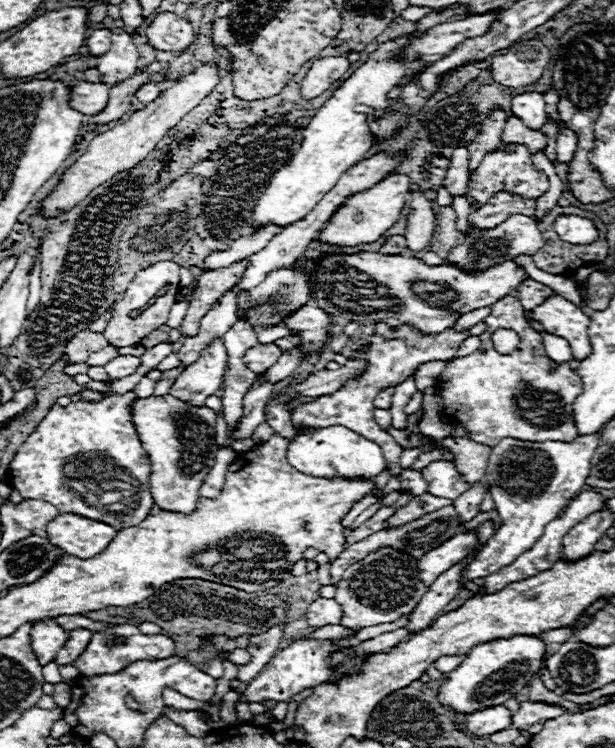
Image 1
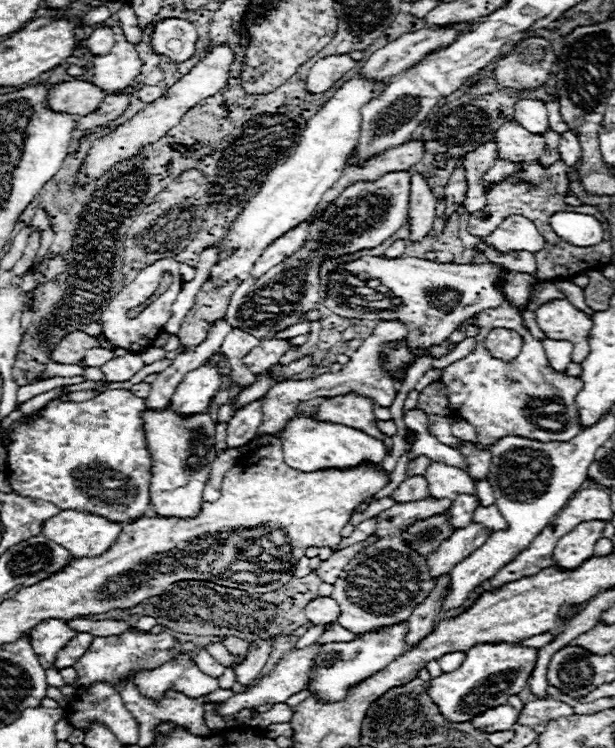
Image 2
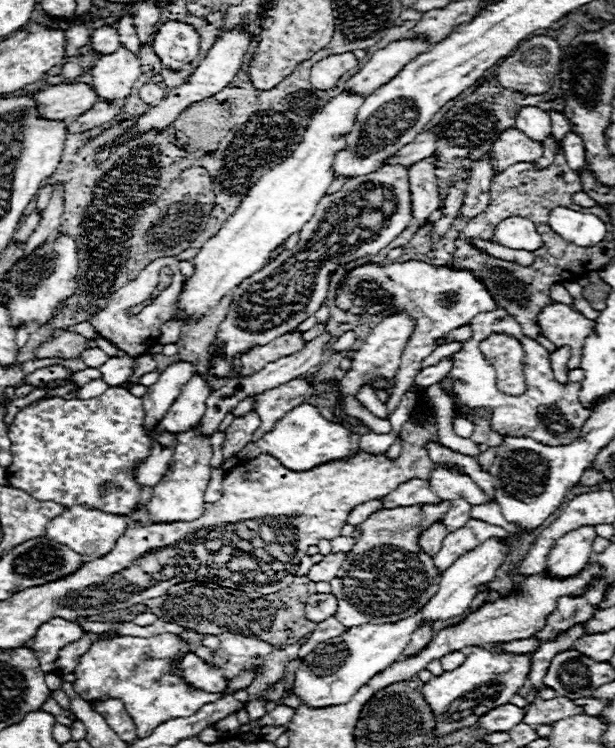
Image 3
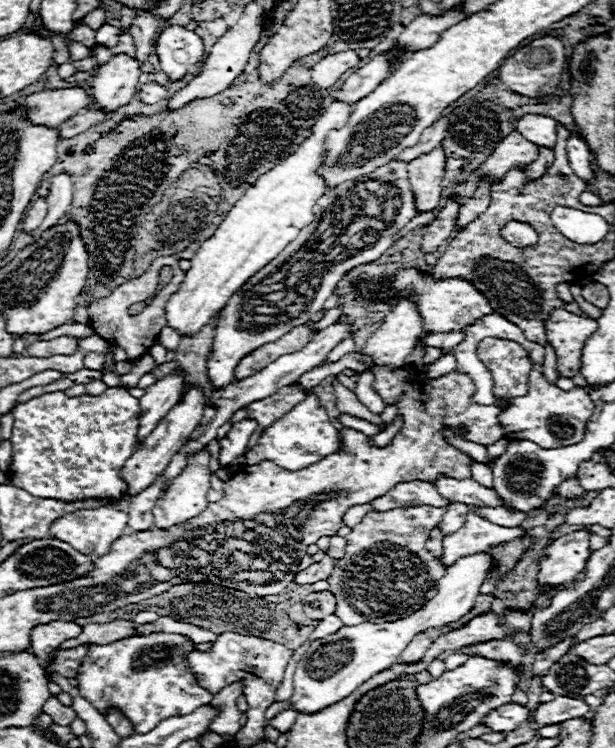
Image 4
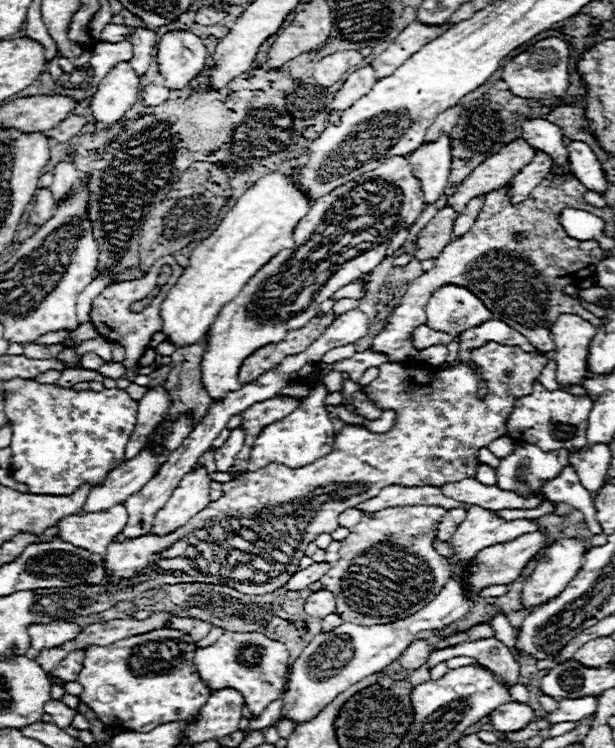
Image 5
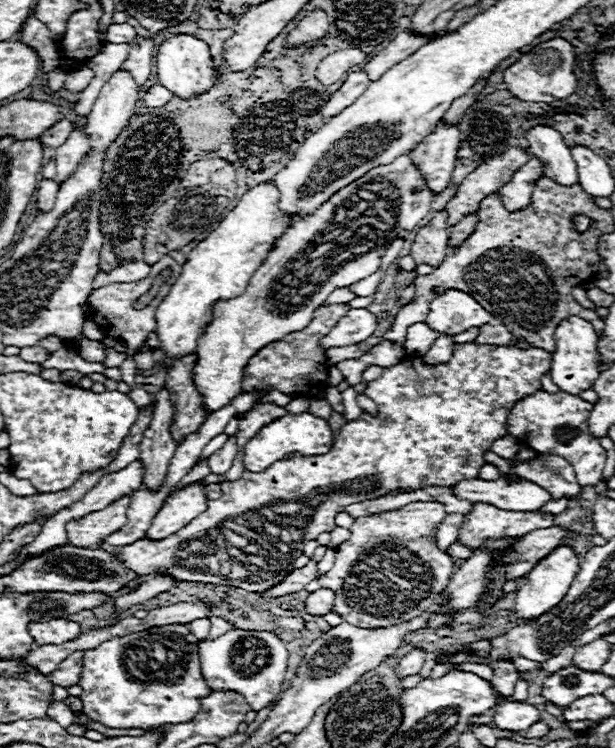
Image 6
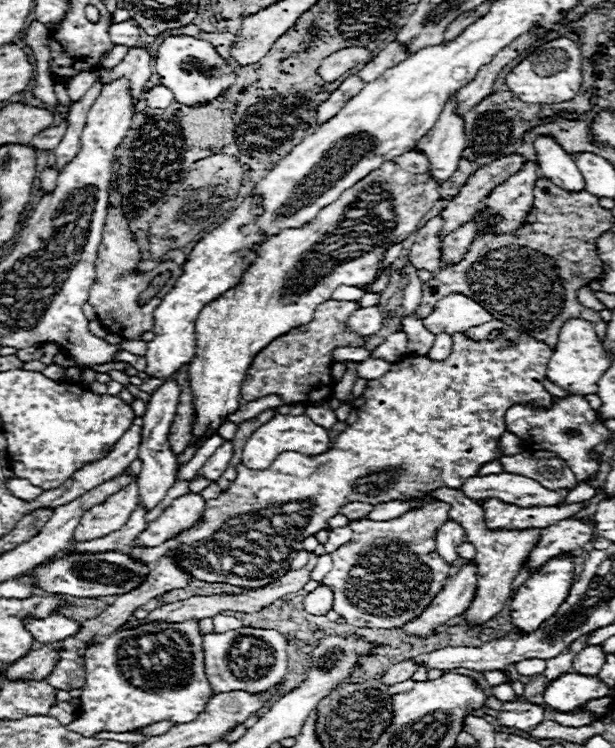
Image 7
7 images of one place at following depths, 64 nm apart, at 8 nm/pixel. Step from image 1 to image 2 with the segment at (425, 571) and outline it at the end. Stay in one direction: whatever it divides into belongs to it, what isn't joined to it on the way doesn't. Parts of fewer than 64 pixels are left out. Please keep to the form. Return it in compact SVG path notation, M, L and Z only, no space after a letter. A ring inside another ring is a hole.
M476 522L468 524L466 528L458 528L450 538L446 538L440 544L440 548L434 554L426 556L428 572L434 574L434 578L446 574L458 562L462 562L462 558L470 556L472 550L482 546L482 542L488 538L488 534L490 534L490 530Z

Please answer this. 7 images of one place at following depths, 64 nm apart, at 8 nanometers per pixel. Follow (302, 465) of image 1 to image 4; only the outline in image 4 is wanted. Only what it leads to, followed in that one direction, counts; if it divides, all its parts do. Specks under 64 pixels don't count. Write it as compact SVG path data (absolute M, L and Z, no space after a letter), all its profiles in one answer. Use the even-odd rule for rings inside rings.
M310 394L304 402L294 406L286 416L282 416L270 428L266 428L264 434L260 436L258 444L254 448L250 448L244 454L244 458L246 458L248 464L258 464L262 460L272 460L286 470L302 470L306 466L312 466L312 464L320 462L322 458L334 454L334 452L338 452L340 448L342 448L340 430L336 430L332 426L332 422L328 420L328 414L318 404L316 396ZM396 414L394 424L392 424L392 426L388 426L388 430L384 430L384 432L380 432L380 434L370 436L370 444L374 444L374 446L388 446L388 444L392 442L394 434L398 434L400 426L402 426L402 416L400 416L400 414Z

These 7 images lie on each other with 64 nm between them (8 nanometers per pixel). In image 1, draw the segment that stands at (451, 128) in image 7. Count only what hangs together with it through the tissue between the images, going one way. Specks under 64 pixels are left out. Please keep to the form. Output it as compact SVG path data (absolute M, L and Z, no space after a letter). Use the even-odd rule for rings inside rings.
M412 192L410 194L410 214L408 214L408 228L406 228L406 248L416 256L420 250L424 250L432 238L434 232L434 212L430 208L430 202L424 194Z

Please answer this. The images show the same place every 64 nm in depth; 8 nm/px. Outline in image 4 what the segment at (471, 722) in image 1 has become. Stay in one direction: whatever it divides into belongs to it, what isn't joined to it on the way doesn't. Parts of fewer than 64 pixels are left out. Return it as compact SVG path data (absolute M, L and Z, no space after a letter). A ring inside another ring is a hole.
M510 702L510 704L500 706L498 710L492 710L490 714L486 714L482 724L492 728L494 732L510 732L510 730L522 726L528 718L530 718L530 710L526 706Z

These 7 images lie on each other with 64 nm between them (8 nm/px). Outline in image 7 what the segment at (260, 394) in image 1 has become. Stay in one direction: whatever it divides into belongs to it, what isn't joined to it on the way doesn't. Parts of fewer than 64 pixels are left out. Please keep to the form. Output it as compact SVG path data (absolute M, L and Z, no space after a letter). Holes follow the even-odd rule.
M226 440L226 442L222 444L222 448L216 450L216 452L204 462L204 466L198 470L198 474L204 476L204 478L208 478L208 480L212 480L212 482L216 482L216 480L226 472L226 468L228 468L232 456L234 456L234 446L232 446L230 440Z

